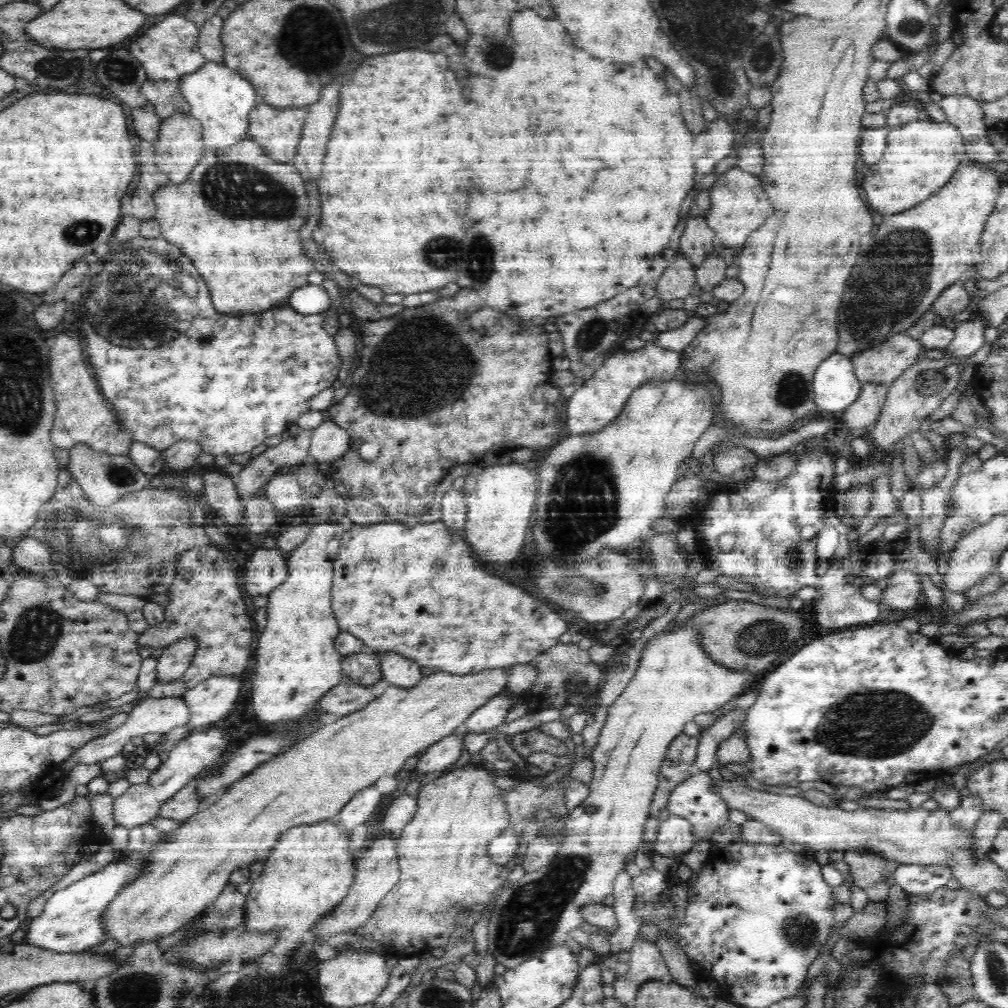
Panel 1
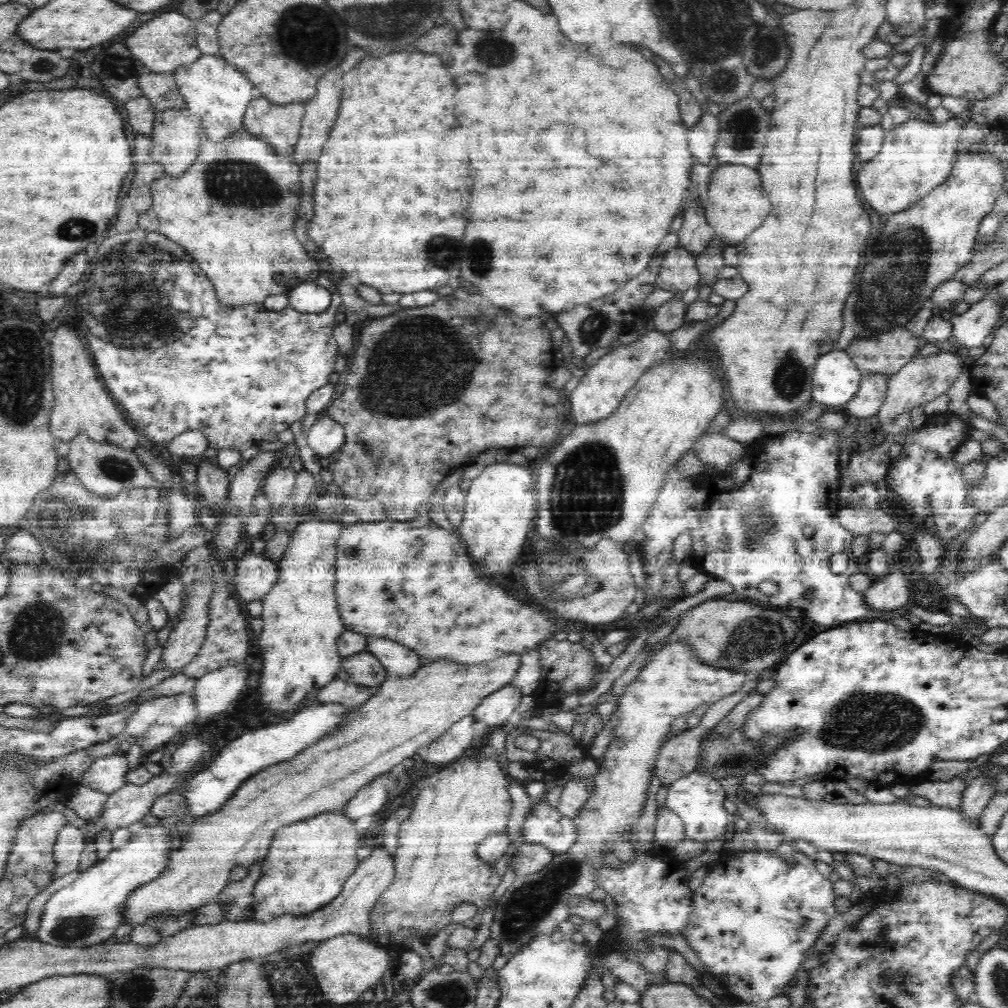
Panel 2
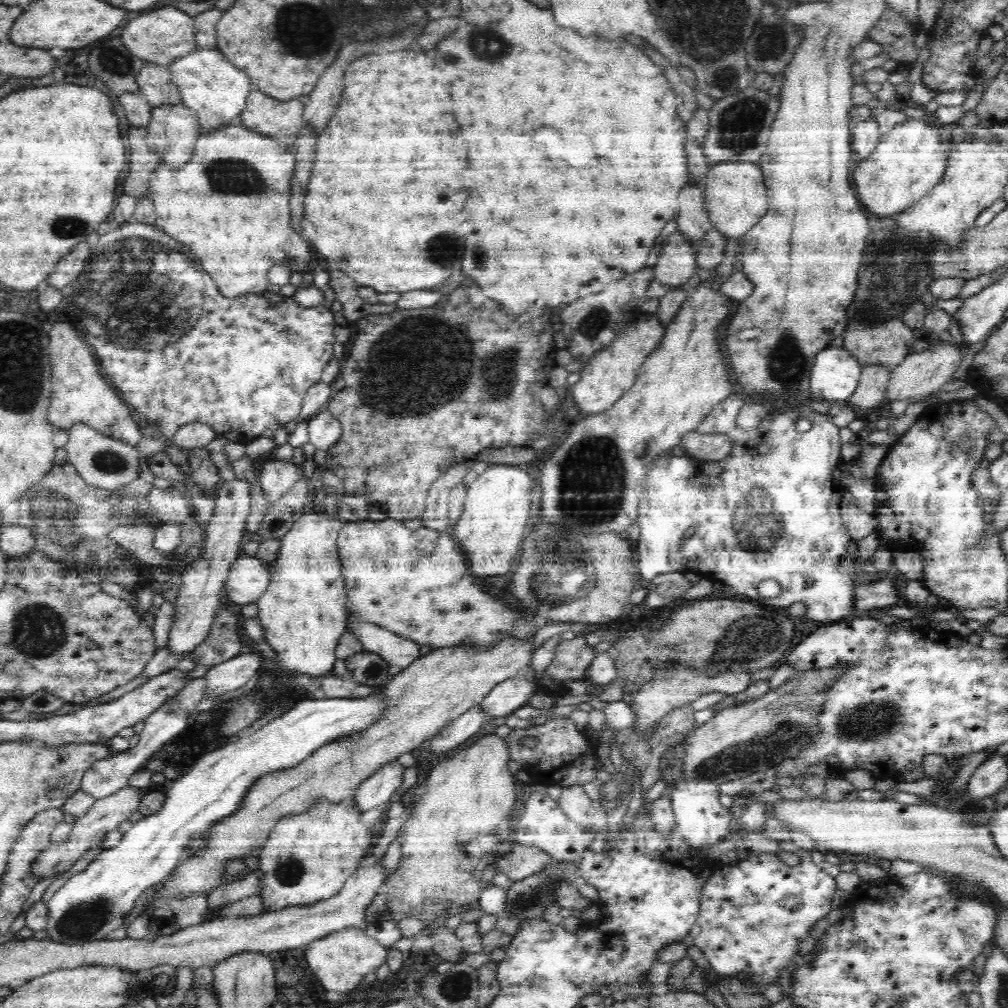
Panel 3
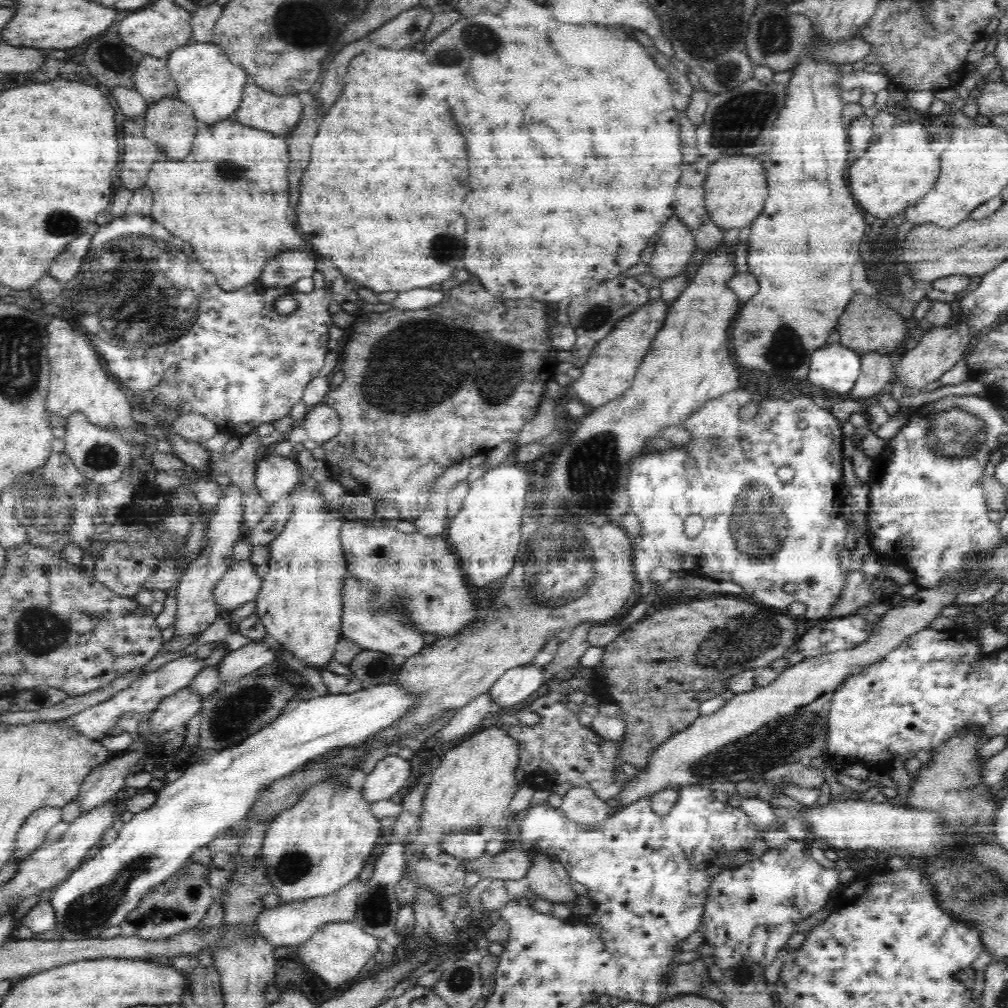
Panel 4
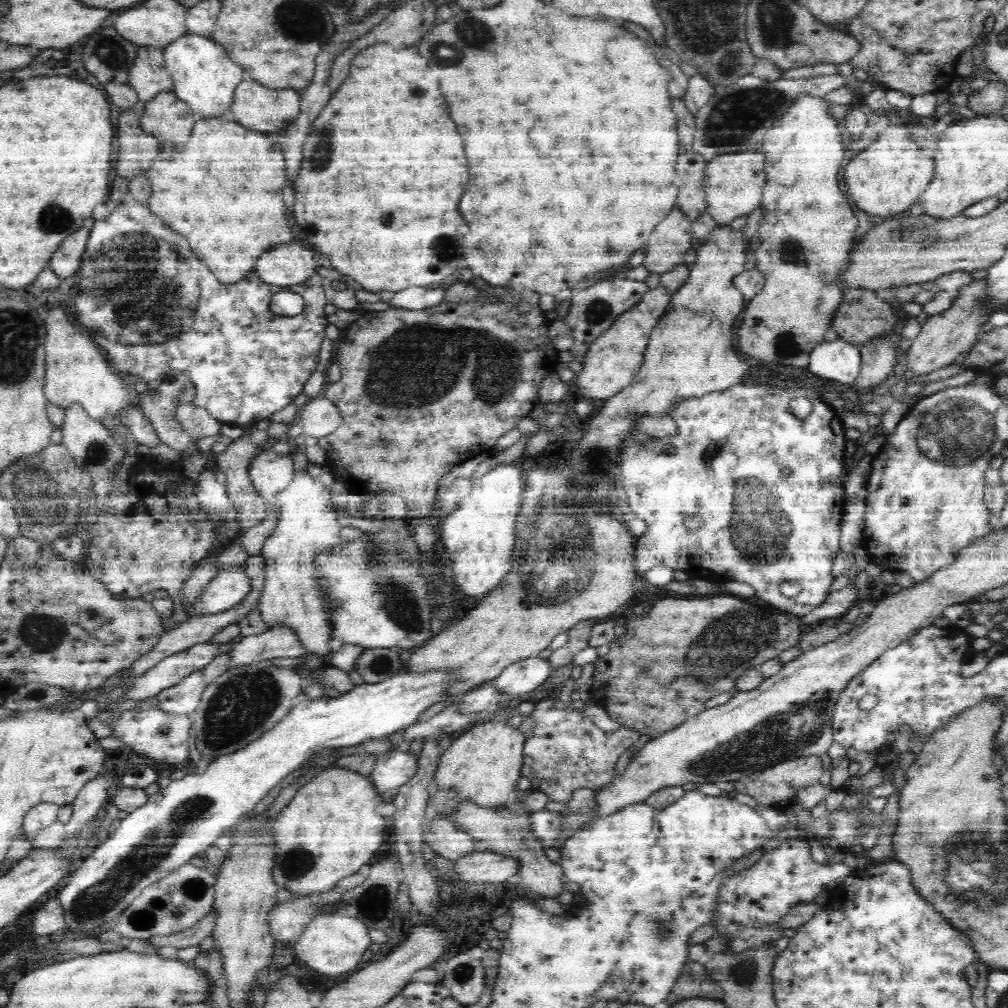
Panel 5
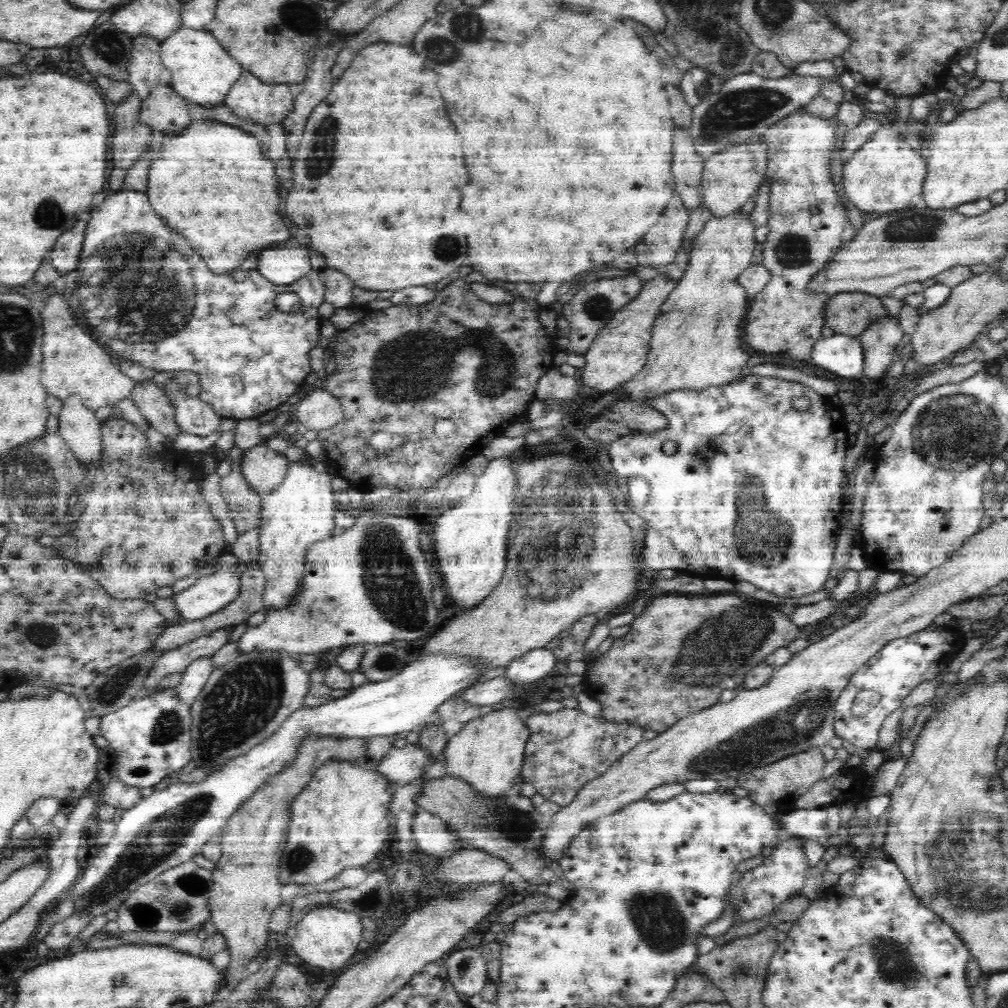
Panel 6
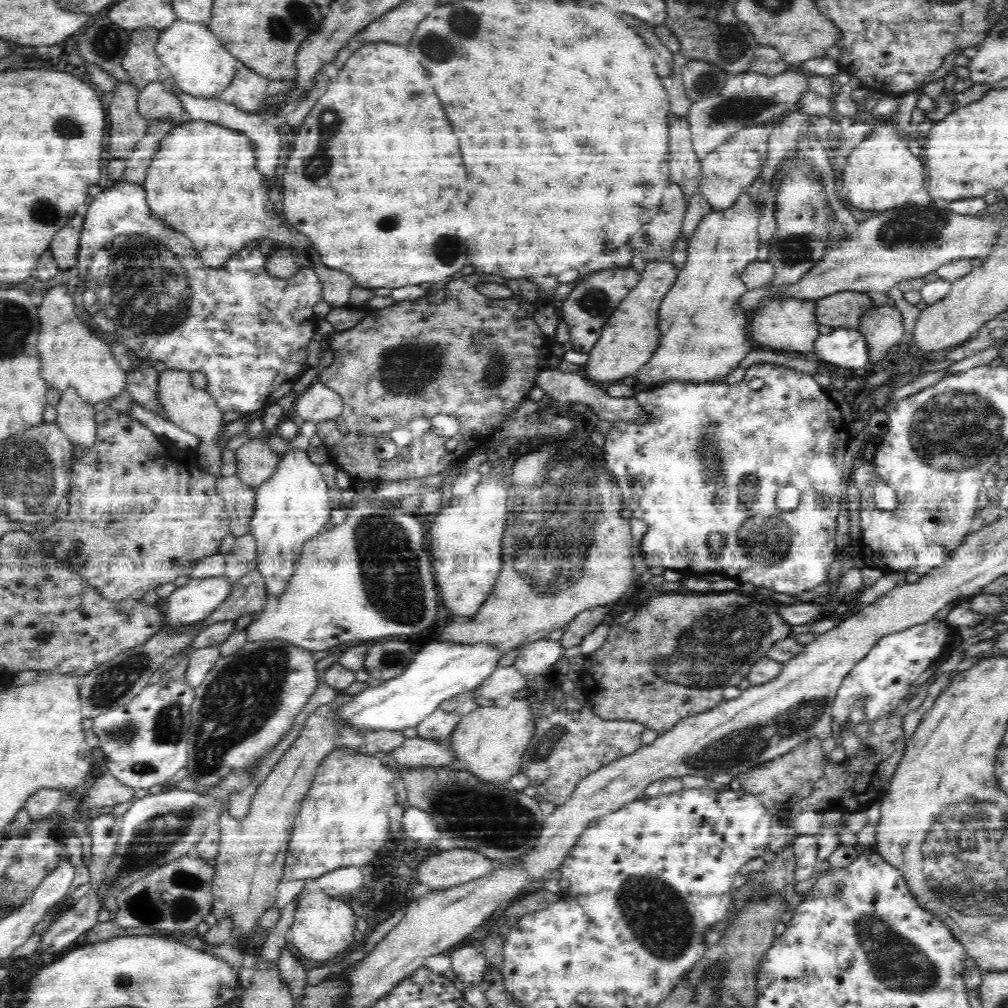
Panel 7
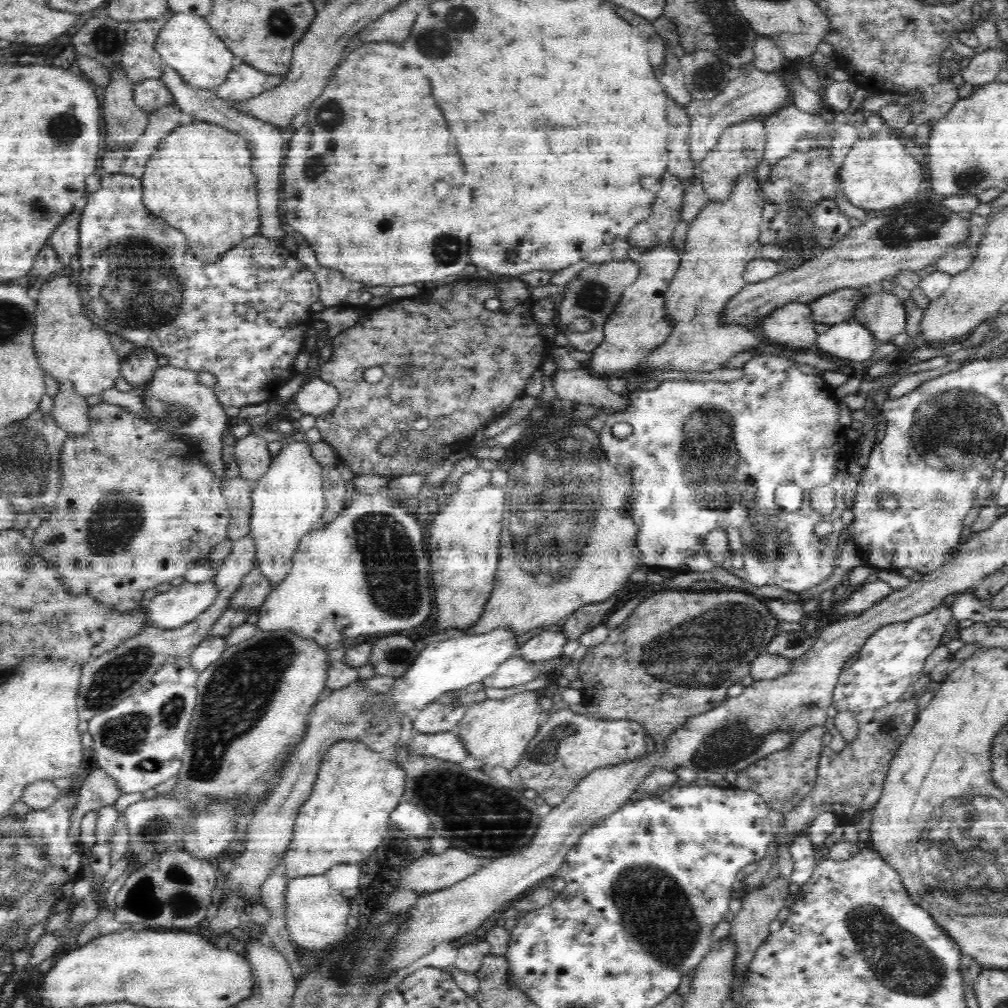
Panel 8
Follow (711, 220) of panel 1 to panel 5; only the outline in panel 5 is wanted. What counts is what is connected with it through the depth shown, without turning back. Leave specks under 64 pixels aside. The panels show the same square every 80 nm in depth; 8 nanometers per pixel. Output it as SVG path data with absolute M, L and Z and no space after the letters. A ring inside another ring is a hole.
M762 148L716 156L707 161L704 170L703 188L707 213L716 224L748 216L760 206L765 184L765 160Z

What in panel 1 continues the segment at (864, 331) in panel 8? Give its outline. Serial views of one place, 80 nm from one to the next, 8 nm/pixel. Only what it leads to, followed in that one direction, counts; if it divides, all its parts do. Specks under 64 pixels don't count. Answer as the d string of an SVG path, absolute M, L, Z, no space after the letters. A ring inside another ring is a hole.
M834 353L818 365L813 374L813 393L820 410L838 416L860 397L861 382L850 357Z

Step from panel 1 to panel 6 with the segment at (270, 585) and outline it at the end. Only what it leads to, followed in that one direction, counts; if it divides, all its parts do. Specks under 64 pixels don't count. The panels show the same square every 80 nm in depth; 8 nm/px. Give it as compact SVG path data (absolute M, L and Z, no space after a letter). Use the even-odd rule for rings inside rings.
M217 572L200 577L187 589L172 596L180 620L195 621L223 610L240 594L240 576L233 572Z

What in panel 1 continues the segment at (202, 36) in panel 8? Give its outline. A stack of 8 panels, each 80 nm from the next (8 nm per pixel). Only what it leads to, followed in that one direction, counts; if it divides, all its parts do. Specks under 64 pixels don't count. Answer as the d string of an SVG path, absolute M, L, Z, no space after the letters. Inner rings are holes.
M205 61L193 72L180 78L179 90L188 101L191 115L203 127L206 150L225 152L230 146L248 135L248 114L256 105L256 89L240 73L228 68L224 62Z

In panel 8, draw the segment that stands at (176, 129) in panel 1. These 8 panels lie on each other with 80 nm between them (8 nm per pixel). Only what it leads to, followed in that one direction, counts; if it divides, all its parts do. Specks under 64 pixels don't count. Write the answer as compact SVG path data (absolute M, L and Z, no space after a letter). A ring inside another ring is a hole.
M160 79L142 80L135 83L132 90L138 108L148 115L162 106L168 106L175 102L172 93Z

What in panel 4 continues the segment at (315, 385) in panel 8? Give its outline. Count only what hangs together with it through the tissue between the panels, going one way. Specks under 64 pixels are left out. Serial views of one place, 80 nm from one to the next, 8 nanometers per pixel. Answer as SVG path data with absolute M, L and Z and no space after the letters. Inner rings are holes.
M323 402L312 406L299 423L310 440L322 445L336 436L340 430L341 418L335 409Z

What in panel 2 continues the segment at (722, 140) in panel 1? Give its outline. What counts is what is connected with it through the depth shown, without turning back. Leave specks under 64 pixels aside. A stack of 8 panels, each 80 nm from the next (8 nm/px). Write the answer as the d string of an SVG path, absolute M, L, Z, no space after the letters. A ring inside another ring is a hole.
M704 113L696 126L688 128L690 152L695 162L700 164L710 164L718 140L720 140L720 122L717 116Z

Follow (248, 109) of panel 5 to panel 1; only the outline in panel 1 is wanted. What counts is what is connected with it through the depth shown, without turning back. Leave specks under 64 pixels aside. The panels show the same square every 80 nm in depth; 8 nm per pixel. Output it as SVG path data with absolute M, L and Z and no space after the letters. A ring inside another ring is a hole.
M256 104L248 114L248 136L263 145L276 161L288 164L296 154L306 116L307 106L276 108Z

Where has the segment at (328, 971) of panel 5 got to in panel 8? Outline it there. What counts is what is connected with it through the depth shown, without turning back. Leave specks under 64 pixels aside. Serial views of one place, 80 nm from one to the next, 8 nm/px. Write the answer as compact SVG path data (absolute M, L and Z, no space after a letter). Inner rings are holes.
M326 874L289 878L284 892L285 920L292 941L302 949L324 952L344 939L351 905L338 889L334 889Z

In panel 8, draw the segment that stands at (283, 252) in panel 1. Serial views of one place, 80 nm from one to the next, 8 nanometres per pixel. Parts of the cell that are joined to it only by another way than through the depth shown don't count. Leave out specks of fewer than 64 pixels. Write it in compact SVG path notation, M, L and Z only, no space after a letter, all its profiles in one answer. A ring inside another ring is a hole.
M194 120L193 123L176 127L168 136L161 140L156 152L153 152L146 164L144 174L141 178L143 203L144 206L150 211L154 212L166 220L170 226L182 230L186 239L188 239L188 246L192 252L203 262L220 260L220 256L224 252L228 252L230 248L234 248L236 244L240 244L241 240L249 236L260 235L260 211L258 211L258 189L256 188L256 175L252 172L252 153L250 144L244 137L238 136L238 133L228 130L227 128L220 127L211 123L201 122Z

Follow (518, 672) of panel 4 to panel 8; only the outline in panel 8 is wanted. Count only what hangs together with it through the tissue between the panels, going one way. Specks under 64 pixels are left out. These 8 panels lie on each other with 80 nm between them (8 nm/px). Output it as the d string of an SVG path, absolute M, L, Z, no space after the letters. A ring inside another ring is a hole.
M546 628L528 636L520 647L518 655L524 660L548 662L563 654L562 648L567 641L563 631L555 633Z

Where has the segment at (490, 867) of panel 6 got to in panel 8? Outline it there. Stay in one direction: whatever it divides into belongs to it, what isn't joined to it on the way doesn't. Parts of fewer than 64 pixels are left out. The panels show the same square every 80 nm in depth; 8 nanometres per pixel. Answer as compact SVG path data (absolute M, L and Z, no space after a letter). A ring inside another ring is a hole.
M459 849L446 850L442 856L425 855L406 865L406 870L402 871L399 889L413 890L420 894L439 891L449 888L462 880L465 880L473 873L479 872L484 867L484 858L474 857Z

